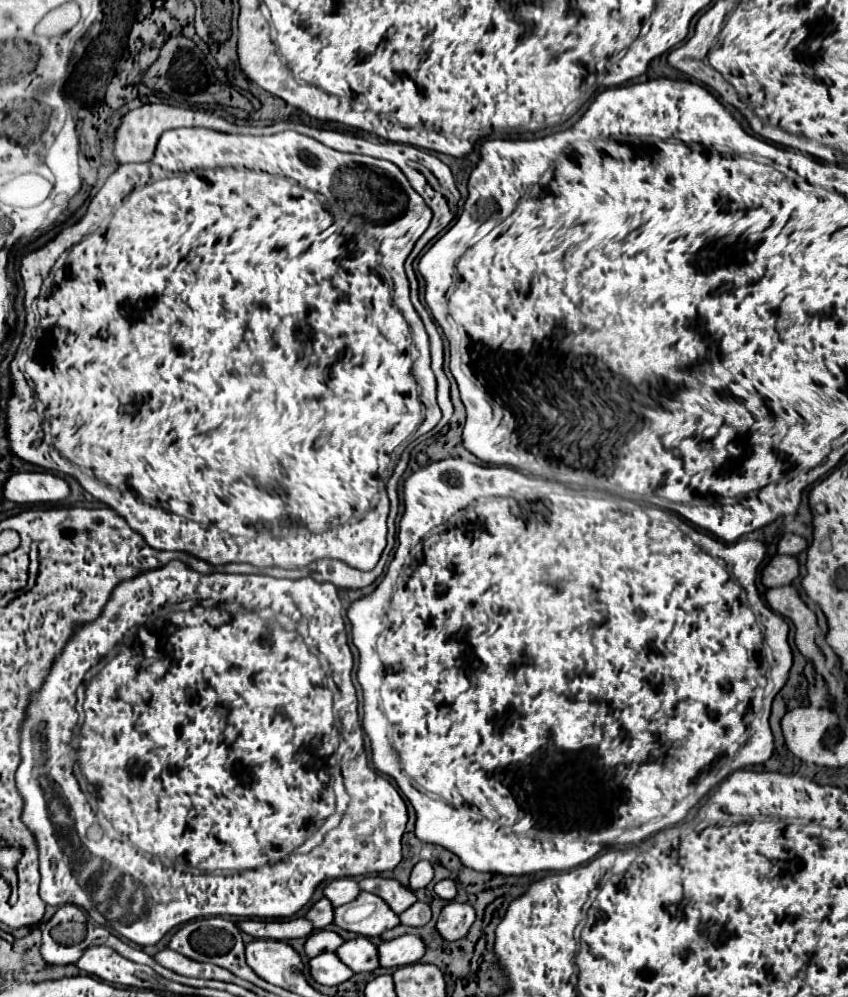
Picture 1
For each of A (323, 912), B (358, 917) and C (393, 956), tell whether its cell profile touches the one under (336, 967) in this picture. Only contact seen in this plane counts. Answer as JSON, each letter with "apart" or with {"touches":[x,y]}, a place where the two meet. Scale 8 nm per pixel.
{"A":"apart","B":"apart","C":"apart"}

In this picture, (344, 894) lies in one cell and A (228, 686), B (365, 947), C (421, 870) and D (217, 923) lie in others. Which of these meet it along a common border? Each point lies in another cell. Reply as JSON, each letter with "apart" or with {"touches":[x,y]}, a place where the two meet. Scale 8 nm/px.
{"A":{"touches":[340,877]},"B":"apart","C":"apart","D":"apart"}

